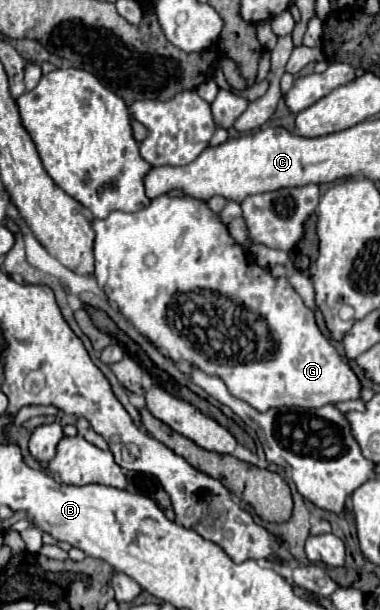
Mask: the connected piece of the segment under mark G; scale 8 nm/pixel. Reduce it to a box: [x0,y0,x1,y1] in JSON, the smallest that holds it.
[93,196,361,412]

